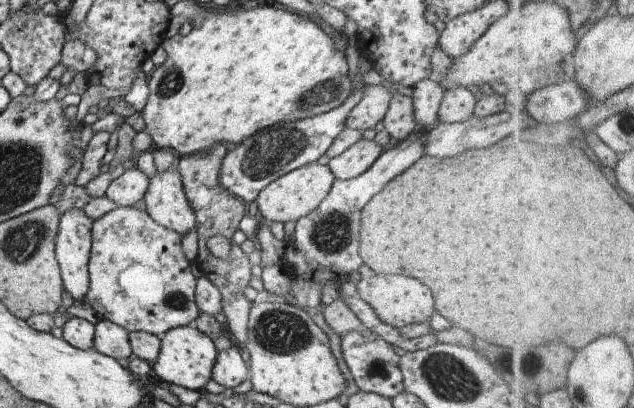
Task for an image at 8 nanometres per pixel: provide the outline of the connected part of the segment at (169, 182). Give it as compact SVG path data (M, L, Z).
M177 157L168 170L152 175L144 202L152 220L183 237L195 228L196 217L183 189L178 162Z

